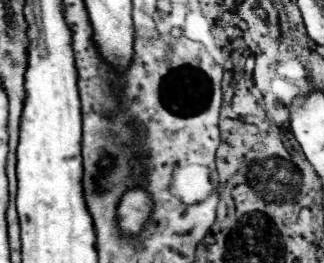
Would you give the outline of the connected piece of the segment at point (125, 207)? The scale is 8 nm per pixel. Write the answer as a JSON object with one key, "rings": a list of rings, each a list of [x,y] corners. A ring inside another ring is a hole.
{"rings":[[[132,189],[124,193],[118,205],[120,229],[128,235],[136,235],[136,231],[140,231],[144,219],[148,219],[150,213],[152,213],[152,201],[148,199],[144,189]]]}

